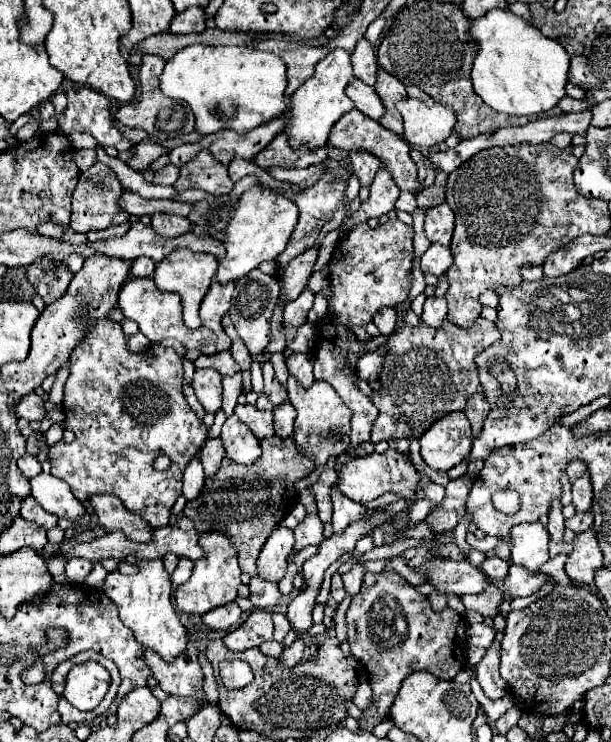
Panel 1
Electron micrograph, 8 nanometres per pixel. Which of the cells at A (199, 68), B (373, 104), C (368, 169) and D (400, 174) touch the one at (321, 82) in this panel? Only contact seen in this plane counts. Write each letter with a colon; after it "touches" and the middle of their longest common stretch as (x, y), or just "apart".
A: touches (287, 108)
B: touches (346, 93)
C: apart
D: touches (336, 121)

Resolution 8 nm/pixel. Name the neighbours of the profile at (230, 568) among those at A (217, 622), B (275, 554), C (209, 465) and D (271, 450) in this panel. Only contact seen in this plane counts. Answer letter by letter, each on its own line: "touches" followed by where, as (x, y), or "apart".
A: touches (218, 606)
B: apart
C: apart
D: touches (236, 557)

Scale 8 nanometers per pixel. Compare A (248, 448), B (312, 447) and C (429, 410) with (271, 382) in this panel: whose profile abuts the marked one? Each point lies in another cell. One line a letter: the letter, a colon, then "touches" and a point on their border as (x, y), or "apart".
A: apart
B: touches (287, 392)
C: apart

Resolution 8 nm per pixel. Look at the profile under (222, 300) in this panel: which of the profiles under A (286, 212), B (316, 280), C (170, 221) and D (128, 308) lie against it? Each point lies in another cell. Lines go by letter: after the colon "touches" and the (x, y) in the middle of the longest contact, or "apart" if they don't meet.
A: touches (223, 283)
B: apart
C: apart
D: touches (215, 335)

